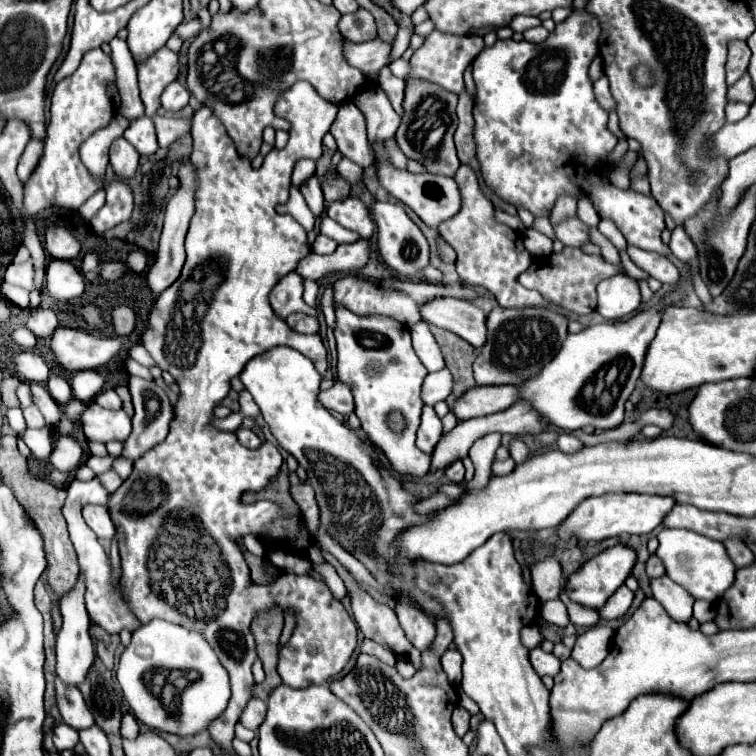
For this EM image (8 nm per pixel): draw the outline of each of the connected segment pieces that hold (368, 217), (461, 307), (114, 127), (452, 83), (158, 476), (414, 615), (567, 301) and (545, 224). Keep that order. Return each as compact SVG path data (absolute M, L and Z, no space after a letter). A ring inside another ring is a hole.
M346 196L342 200L332 202L326 214L338 224L342 224L344 228L358 232L362 238L370 238L376 230L376 224L372 222L372 214L368 206L358 196Z
M436 298L420 308L422 320L450 330L470 342L474 348L482 348L486 342L486 312L472 302L456 298Z
M114 116L114 120L98 130L96 134L92 134L82 146L80 146L80 156L84 166L88 168L88 172L94 178L102 178L108 166L108 150L110 144L124 134L124 130L128 128L128 120L124 116Z
M434 30L424 44L414 50L410 64L412 64L412 74L408 78L426 78L430 82L440 84L442 88L460 94L464 90L464 70L466 66L476 58L476 54L484 48L484 42L480 36L454 36L454 34L444 34L440 30Z
M296 82L284 94L280 94L274 108L278 116L292 122L290 140L282 150L272 148L258 170L252 168L248 156L236 152L236 144L228 136L224 124L214 116L214 112L208 106L196 110L192 118L194 152L190 158L198 168L200 186L196 190L196 212L192 216L192 226L188 228L186 234L186 262L180 278L156 300L148 316L148 328L142 334L142 346L150 352L150 356L162 370L170 372L176 378L180 386L180 396L174 406L170 434L162 444L158 444L154 450L148 450L142 458L134 462L130 478L118 488L118 510L110 510L116 529L119 554L122 556L120 584L124 590L124 598L128 600L128 606L132 608L136 618L142 624L148 624L154 618L162 618L198 630L200 634L204 634L204 638L208 638L208 644L214 648L216 656L230 674L232 684L230 704L224 710L224 714L218 716L208 728L212 740L220 744L224 752L232 752L234 726L240 720L240 714L246 708L248 700L252 698L254 678L250 668L258 654L254 636L250 632L250 622L252 618L256 618L256 614L280 608L282 612L292 610L296 616L296 628L290 640L282 646L276 666L282 682L292 688L326 684L348 664L358 644L356 626L350 614L330 594L324 582L318 582L310 576L282 574L272 584L258 586L250 580L250 570L246 566L242 546L238 544L238 540L242 540L246 534L254 534L256 538L278 542L278 547L287 544L287 550L291 552L302 552L308 550L310 546L318 546L318 550L328 550L360 584L368 586L380 596L388 596L382 590L382 586L370 576L370 572L364 570L364 564L360 564L352 554L342 550L342 546L334 538L330 538L326 531L320 530L318 536L312 536L310 530L306 530L306 522L302 516L284 514L282 518L282 508L276 502L260 500L248 506L242 504L240 496L244 492L262 490L278 474L282 466L282 456L278 448L270 442L262 444L258 450L244 448L234 432L224 432L210 424L210 420L214 420L212 410L230 392L230 378L238 376L248 364L248 360L252 360L252 356L264 354L276 346L290 346L304 354L306 358L310 358L322 376L326 374L328 366L326 360L328 354L320 336L318 334L304 336L292 332L288 324L274 314L268 302L268 294L278 284L280 278L294 272L298 262L310 254L306 230L288 212L280 212L280 204L288 202L290 174L296 160L310 158L310 154L316 154L316 160L322 156L322 138L330 130L338 114L338 106L320 98L308 82Z
M398 602L396 616L410 644L420 652L428 650L436 638L436 628L432 618L428 618L428 614L424 614L422 610L418 610L418 606L410 602Z
M564 248L564 252L560 252L560 254L554 252L546 260L542 260L540 266L530 266L528 270L524 270L520 274L518 282L528 290L540 292L552 304L556 304L560 308L564 306L566 312L584 316L584 314L590 314L596 310L596 286L598 286L598 282L604 278L610 278L618 272L620 272L618 266L608 264L600 256L584 254L578 248Z
M535 218L533 228L548 236L551 240L555 240L555 233L549 218Z

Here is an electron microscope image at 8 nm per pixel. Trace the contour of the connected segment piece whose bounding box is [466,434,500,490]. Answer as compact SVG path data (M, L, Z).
M488 434L488 436L478 438L478 442L470 448L468 456L476 466L476 474L474 474L474 480L466 484L466 488L478 490L488 484L488 480L492 476L490 466L494 462L494 452L498 446L500 446L500 434Z

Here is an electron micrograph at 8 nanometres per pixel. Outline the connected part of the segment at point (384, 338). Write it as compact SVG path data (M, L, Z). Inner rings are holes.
M336 308L336 342L338 342L338 378L352 388L356 414L362 422L362 430L368 434L368 440L376 444L392 468L402 476L420 478L430 470L430 456L420 452L414 444L416 430L420 426L422 398L420 388L428 370L418 360L408 326L384 318L384 316L366 316L360 318L346 308ZM390 412L400 412L404 416L406 428L402 432L394 432L388 426Z

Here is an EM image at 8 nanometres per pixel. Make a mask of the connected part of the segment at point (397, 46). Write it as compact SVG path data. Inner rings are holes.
M400 28L396 38L394 38L394 50L392 50L392 62L396 58L400 58L404 54L404 50L410 46L410 36L414 34L414 30L408 30L408 28Z

